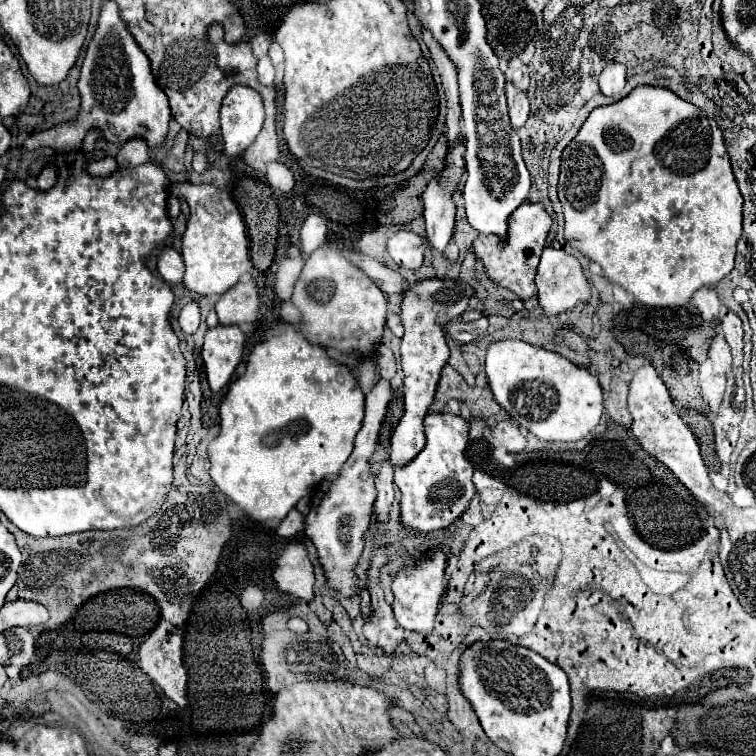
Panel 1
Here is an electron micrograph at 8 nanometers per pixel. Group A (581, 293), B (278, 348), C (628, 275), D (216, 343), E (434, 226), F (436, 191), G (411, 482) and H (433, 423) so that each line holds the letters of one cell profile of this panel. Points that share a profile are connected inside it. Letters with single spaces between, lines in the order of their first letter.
A
B
C
D
E F
G H

